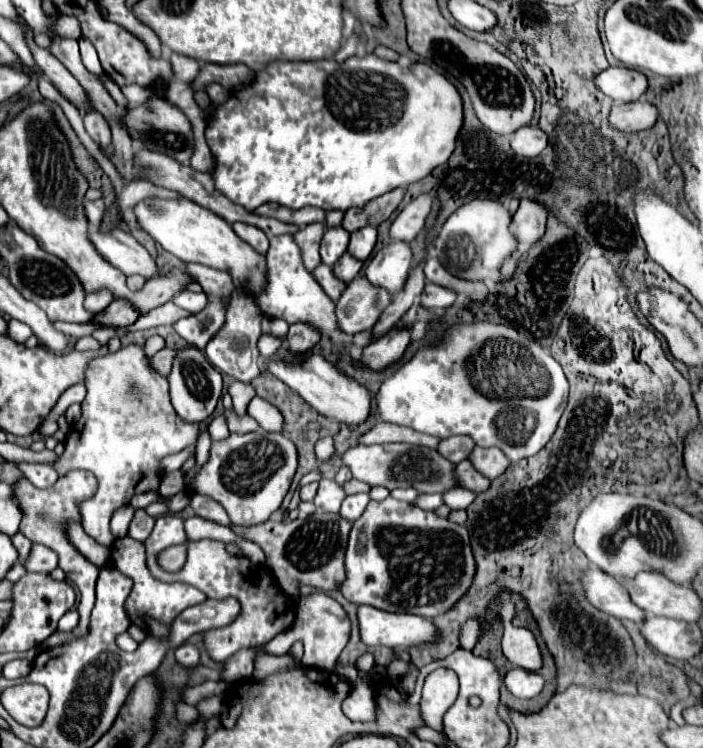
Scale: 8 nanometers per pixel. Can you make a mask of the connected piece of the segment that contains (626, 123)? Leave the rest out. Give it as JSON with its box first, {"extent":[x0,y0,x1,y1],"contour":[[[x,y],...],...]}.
{"extent":[613,101,659,133],"contour":[[[633,101],[633,103],[617,103],[613,105],[613,127],[617,127],[623,133],[643,131],[651,129],[657,121],[659,113],[657,107],[647,101]]]}

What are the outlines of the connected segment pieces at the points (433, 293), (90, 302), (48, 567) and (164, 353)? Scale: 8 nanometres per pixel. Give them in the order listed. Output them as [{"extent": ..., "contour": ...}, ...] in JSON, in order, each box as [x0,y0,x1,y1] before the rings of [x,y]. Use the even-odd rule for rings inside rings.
[{"extent":[421,283,457,309],"contour":[[[425,283],[423,295],[421,295],[421,307],[425,309],[447,309],[453,305],[453,301],[457,299],[457,293],[433,285],[433,283]]]},{"extent":[85,291,113,313],"contour":[[[109,291],[91,293],[91,295],[85,297],[85,309],[89,309],[91,313],[99,313],[99,311],[103,311],[111,301],[113,301],[113,295],[111,295]]]},{"extent":[23,545,57,573],"contour":[[[31,545],[31,551],[27,559],[23,561],[23,567],[27,571],[39,571],[39,573],[51,573],[57,567],[57,555],[43,545]]]},{"extent":[151,349,175,377],"contour":[[[161,349],[159,353],[155,353],[151,357],[151,365],[153,365],[153,369],[157,369],[157,373],[161,373],[163,377],[167,377],[169,371],[171,371],[173,357],[175,357],[175,349]]]}]

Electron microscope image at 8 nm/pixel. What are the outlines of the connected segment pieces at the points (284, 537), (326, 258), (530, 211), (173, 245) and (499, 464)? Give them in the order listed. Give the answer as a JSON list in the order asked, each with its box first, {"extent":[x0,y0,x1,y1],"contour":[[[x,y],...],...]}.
[{"extent":[231,509,351,595],"contour":[[[317,509],[309,517],[297,517],[289,523],[265,521],[253,527],[237,527],[231,525],[235,535],[257,543],[267,555],[267,565],[273,571],[277,583],[287,595],[299,595],[303,585],[315,587],[321,591],[339,589],[345,581],[345,547],[351,531],[351,523],[345,521],[339,513],[325,513]]]},{"extent":[321,227,349,265],"contour":[[[331,227],[321,241],[321,259],[325,265],[333,265],[349,245],[349,231],[341,227]]]},{"extent":[513,199,549,249],"contour":[[[523,199],[517,213],[513,215],[513,233],[519,241],[521,249],[531,247],[537,243],[545,233],[549,213],[545,213],[545,205],[537,205],[537,201]]]},{"extent":[135,199,265,295],"contour":[[[153,199],[151,203],[141,201],[135,207],[135,215],[159,245],[181,261],[227,271],[233,277],[235,287],[249,295],[257,295],[265,287],[265,255],[257,253],[251,245],[245,245],[245,241],[233,233],[233,227],[215,213],[209,213],[209,209],[189,199]]]},{"extent":[469,447,509,479],"contour":[[[475,447],[469,459],[473,461],[475,469],[481,471],[489,479],[499,477],[509,467],[509,459],[501,453],[501,449],[493,449],[493,447],[489,447],[489,449]]]}]

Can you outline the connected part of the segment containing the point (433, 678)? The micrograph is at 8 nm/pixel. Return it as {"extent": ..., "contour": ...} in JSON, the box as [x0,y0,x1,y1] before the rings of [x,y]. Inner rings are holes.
{"extent":[421,668,459,731],"contour":[[[440,668],[430,673],[423,686],[421,715],[427,725],[441,731],[441,717],[453,705],[459,693],[457,675],[451,669]]]}

